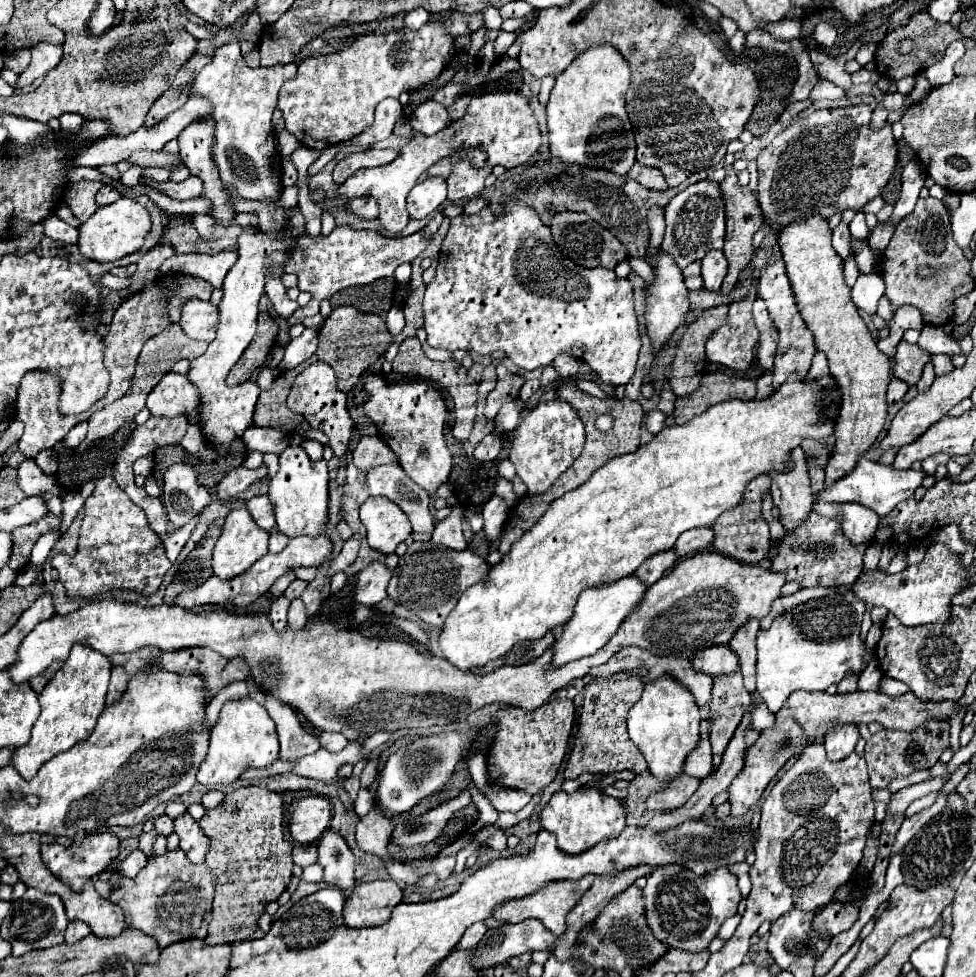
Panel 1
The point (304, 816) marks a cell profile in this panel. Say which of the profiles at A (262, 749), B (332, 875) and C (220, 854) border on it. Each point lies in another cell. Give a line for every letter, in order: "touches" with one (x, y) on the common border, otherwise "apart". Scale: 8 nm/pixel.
A: apart
B: touches (321, 835)
C: touches (287, 830)

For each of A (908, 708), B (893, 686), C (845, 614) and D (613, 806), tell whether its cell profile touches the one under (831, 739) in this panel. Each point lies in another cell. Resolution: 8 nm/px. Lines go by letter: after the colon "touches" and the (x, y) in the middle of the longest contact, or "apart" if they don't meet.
A: touches (838, 725)
B: apart
C: apart
D: apart

